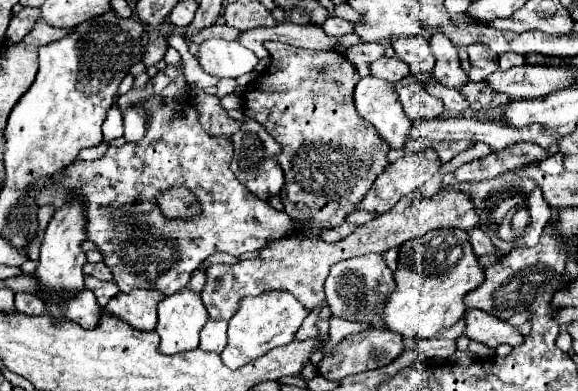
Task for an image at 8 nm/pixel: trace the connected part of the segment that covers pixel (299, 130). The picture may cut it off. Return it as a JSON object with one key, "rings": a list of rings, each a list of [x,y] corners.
{"rings":[[[266,41],[264,47],[270,53],[270,67],[260,75],[260,79],[254,79],[246,85],[246,91],[242,95],[244,101],[244,119],[258,121],[280,145],[278,163],[284,171],[284,187],[280,191],[280,199],[288,209],[288,215],[302,227],[302,235],[314,237],[320,235],[322,229],[338,227],[344,223],[346,215],[354,211],[356,203],[364,199],[364,195],[370,191],[374,179],[386,169],[388,165],[388,143],[380,139],[372,123],[368,123],[364,117],[358,115],[354,107],[354,87],[360,81],[360,75],[356,67],[342,55],[334,51],[308,51],[298,49],[280,41]]]}

